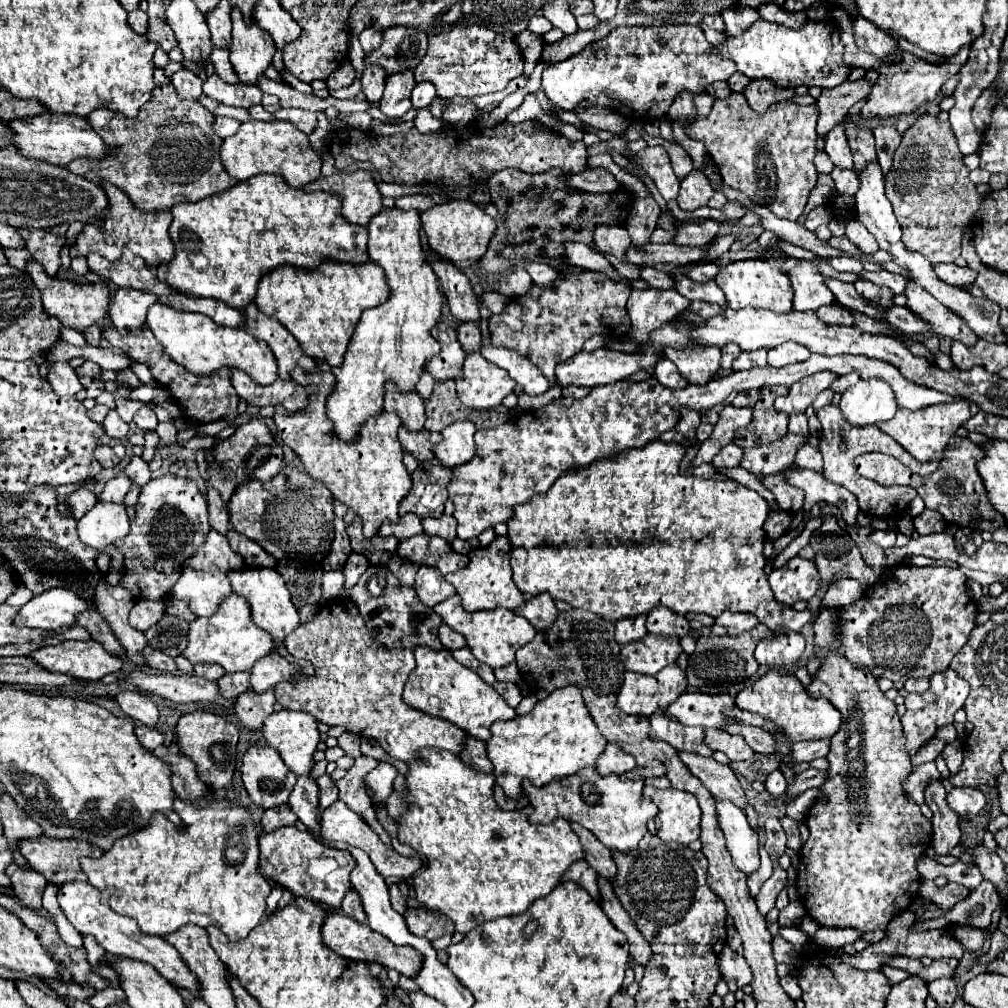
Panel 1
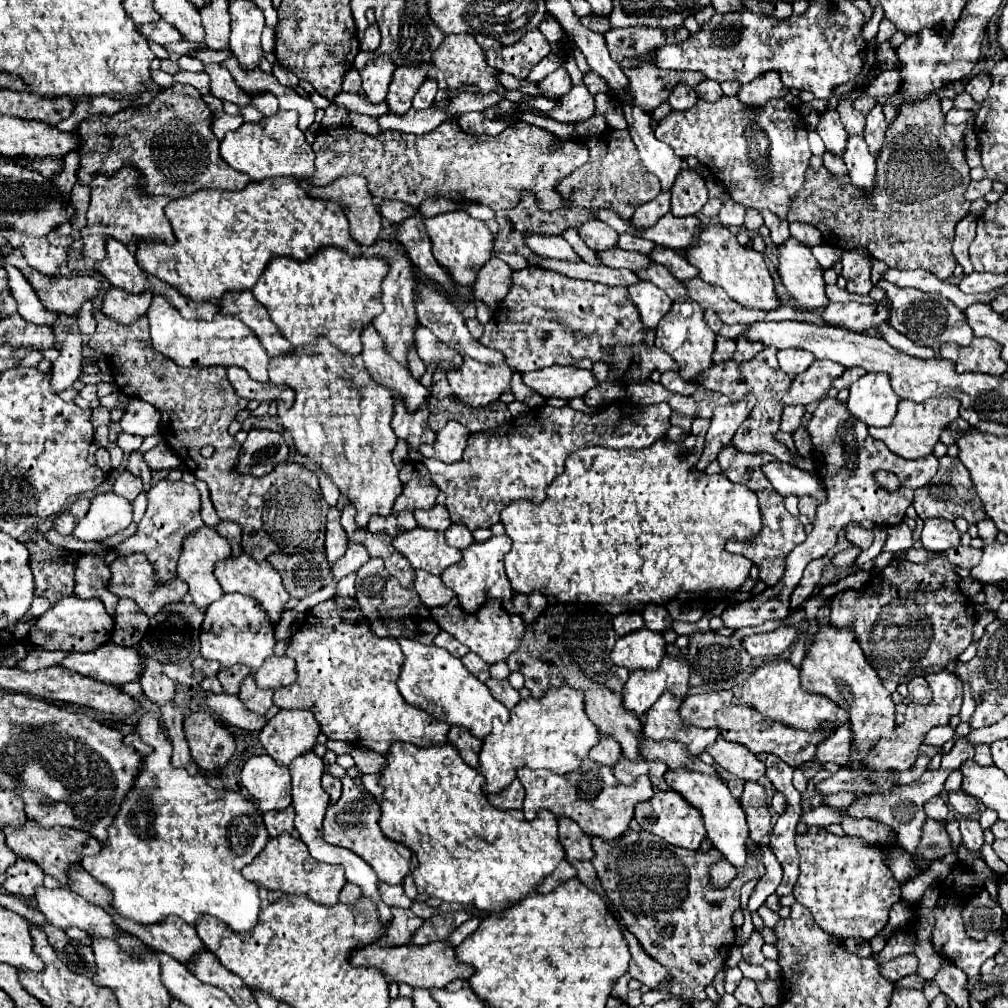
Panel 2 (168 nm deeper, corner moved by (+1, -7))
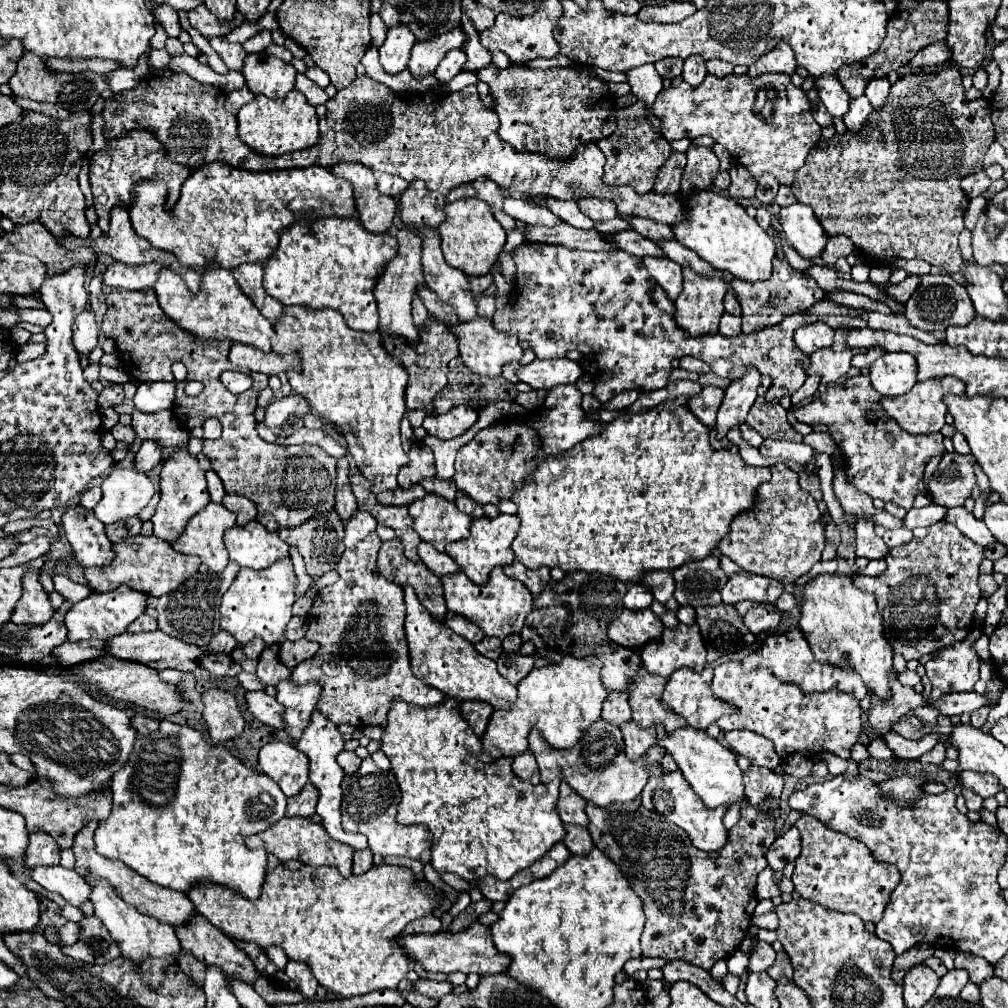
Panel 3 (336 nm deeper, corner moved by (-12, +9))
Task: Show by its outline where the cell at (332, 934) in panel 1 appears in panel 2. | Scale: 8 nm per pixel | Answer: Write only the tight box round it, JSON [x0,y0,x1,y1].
[351,940,473,988]

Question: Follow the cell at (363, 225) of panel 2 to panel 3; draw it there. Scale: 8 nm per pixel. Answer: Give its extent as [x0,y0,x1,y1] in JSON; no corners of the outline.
[330,162,398,234]

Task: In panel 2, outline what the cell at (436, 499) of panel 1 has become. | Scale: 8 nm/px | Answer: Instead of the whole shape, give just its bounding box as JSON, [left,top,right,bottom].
[393,460,439,514]

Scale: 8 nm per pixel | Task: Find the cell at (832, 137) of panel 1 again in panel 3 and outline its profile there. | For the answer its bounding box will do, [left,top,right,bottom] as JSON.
[816,76,850,118]

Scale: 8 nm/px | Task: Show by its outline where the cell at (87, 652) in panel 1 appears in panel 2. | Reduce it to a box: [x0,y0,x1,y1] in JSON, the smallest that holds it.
[61,642,143,686]

